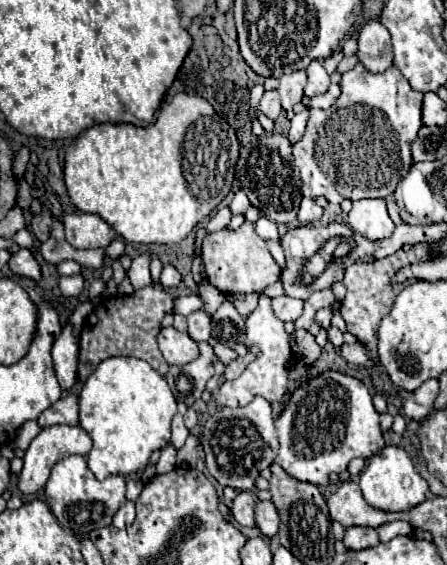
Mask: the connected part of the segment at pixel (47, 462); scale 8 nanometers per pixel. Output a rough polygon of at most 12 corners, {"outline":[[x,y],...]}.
{"outline":[[48,426],[30,442],[18,478],[24,494],[46,484],[58,460],[86,456],[82,426]]}

